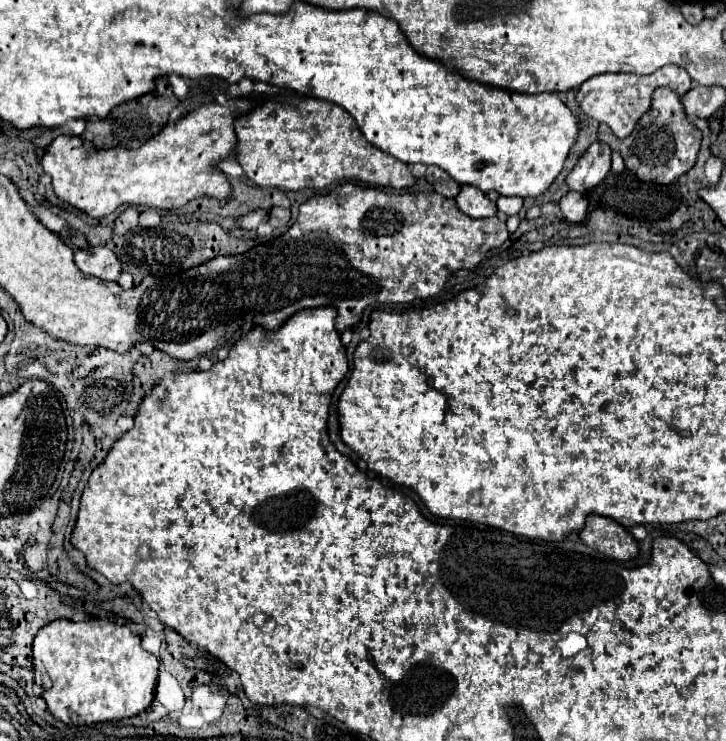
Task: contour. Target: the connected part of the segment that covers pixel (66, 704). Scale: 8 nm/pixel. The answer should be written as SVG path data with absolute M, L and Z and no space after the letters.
M66 618L52 620L42 626L34 638L34 676L44 686L42 698L46 700L52 716L66 724L94 724L136 716L154 700L158 680L158 660L154 654L142 650L142 640L126 624L116 624L108 618L94 618L86 622L72 622Z

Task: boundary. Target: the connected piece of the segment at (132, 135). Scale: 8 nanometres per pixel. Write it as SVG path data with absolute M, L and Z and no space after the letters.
M166 82L166 102L128 102L120 104L116 110L108 114L104 120L92 120L86 124L82 140L92 142L96 148L140 148L152 136L156 136L164 124L168 124L170 110L178 106L176 96L172 94L172 86Z

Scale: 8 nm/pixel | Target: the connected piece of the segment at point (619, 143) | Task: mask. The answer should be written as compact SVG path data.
M656 88L652 94L652 106L638 122L632 136L620 140L612 134L612 130L604 124L600 124L598 140L608 142L612 150L618 150L624 158L624 164L628 170L632 170L642 182L656 182L656 184L670 184L678 180L682 174L686 174L698 156L702 132L690 124L690 120L684 116L680 96L676 96L670 88Z

